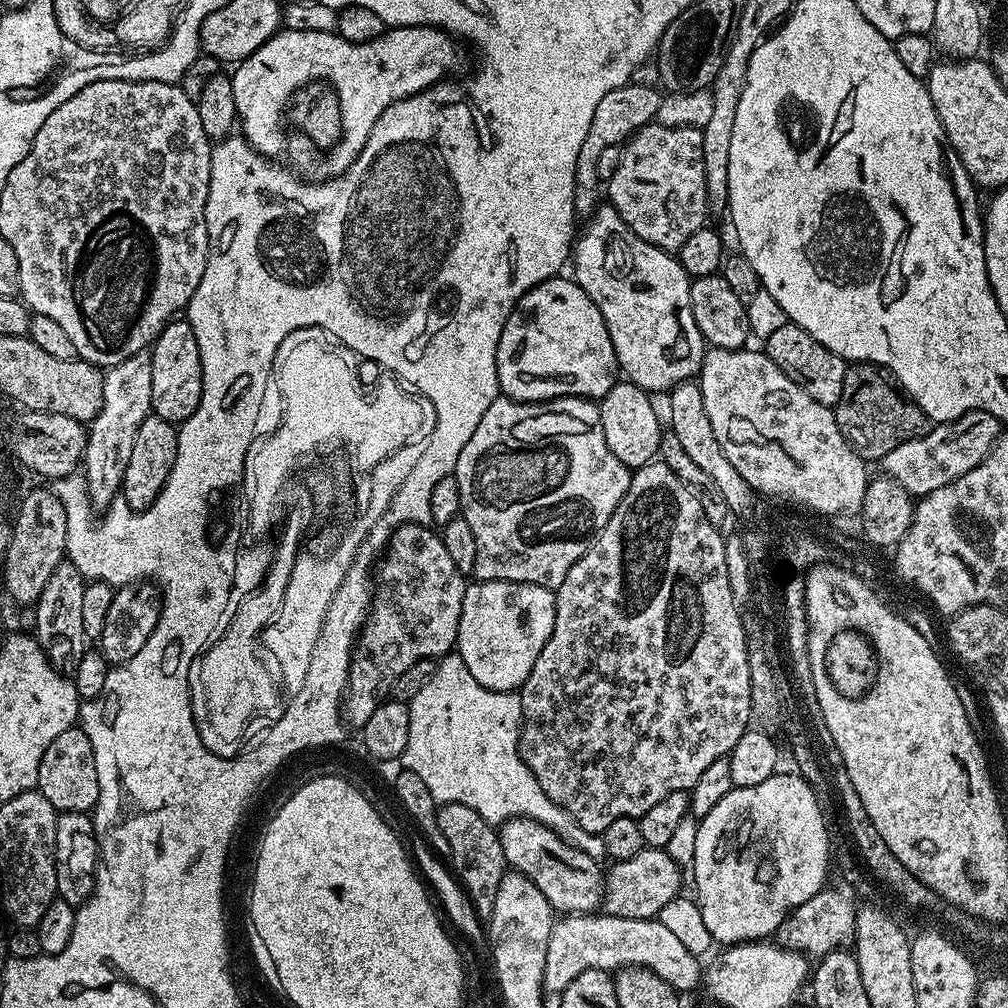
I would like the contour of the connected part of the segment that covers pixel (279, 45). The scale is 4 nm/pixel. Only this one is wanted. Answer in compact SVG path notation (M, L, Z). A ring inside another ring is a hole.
M423 24L392 26L378 38L361 44L350 42L336 32L311 32L293 28L279 30L249 57L237 63L234 68L236 72L231 73L239 131L256 151L269 158L285 156L289 160L287 163L309 181L324 182L334 176L343 176L355 162L366 138L370 138L374 122L395 100L425 92L451 77L448 75L455 70L460 60L456 44L457 41L447 32ZM303 104L313 104L312 112L304 116L308 123L304 136L284 136L288 132L288 112Z

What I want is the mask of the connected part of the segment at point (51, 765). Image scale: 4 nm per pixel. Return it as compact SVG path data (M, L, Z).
M73 726L62 730L62 734L46 746L46 754L42 754L42 762L38 766L35 791L42 793L57 813L91 813L95 809L98 802L98 770L94 766L94 750L85 729Z

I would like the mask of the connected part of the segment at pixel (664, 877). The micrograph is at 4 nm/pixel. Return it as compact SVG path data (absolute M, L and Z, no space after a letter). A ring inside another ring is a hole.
M646 846L634 858L617 860L611 867L612 869L607 869L606 872L606 887L602 901L603 911L607 915L650 920L659 917L666 902L681 895L682 870L665 849Z

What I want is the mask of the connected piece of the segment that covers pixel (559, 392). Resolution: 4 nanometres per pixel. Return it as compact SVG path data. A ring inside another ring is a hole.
M563 275L543 280L534 286L512 308L510 318L500 335L496 351L500 391L509 400L534 404L541 400L559 400L561 396L579 396L599 401L618 382L618 365L614 342L606 330L606 322L594 306L592 298L582 290L575 279L564 280Z

